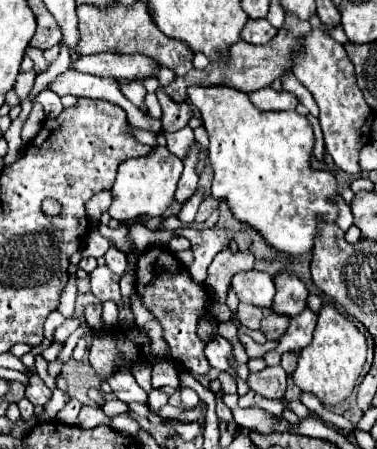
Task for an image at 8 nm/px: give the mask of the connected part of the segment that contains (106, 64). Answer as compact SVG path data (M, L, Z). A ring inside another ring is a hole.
M90 54L82 56L74 70L88 72L102 78L128 78L138 80L144 76L154 76L158 70L158 64L152 58L146 58L142 54Z

